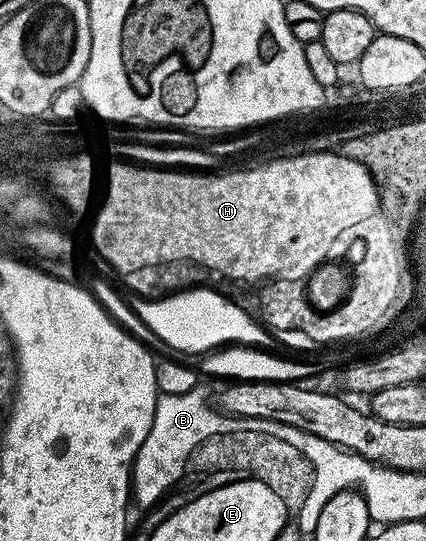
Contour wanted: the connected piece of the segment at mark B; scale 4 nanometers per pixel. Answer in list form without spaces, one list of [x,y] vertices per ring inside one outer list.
[[[197,385],[189,393],[172,396],[159,394],[156,397],[153,424],[150,425],[149,434],[138,449],[132,466],[133,498],[143,510],[154,507],[163,500],[168,490],[177,486],[175,484],[182,478],[184,470],[187,470],[193,450],[213,435],[261,432],[275,436],[279,442],[294,445],[297,450],[305,448],[307,442],[314,438],[312,433],[303,432],[280,421],[264,420],[260,417],[241,418],[219,411],[214,405],[209,406],[209,390],[205,386]]]

